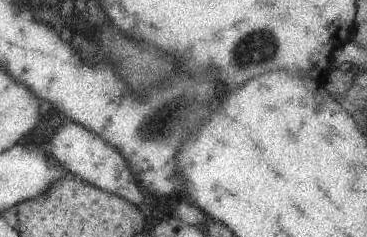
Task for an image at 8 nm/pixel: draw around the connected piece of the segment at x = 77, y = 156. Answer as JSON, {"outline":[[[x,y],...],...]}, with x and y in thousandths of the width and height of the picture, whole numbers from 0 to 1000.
{"outline":[[[180,519],[180,527],[158,536],[158,553],[136,578],[123,629],[131,629],[125,646],[158,679],[174,713],[185,713],[191,730],[213,738],[218,755],[251,772],[256,789],[272,789],[322,831],[338,831],[365,869],[387,857],[387,806],[371,781],[365,730],[349,713],[332,646],[322,646],[300,603],[289,603],[289,586],[278,586],[256,553],[245,553],[213,519]]]}

